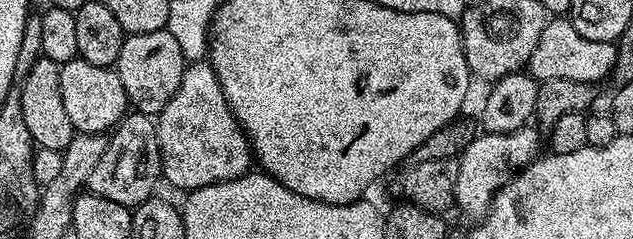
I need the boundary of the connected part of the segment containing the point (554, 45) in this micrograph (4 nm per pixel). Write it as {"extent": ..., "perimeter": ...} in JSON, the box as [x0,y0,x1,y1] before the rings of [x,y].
{"extent":[527,17,617,84],"perimeter":[[[553,17],[548,20],[539,33],[539,45],[535,45],[535,53],[531,53],[527,64],[528,74],[540,81],[551,77],[567,77],[570,81],[600,84],[600,79],[608,80],[613,73],[617,60],[617,43],[607,41],[587,41],[575,29],[575,25],[565,17]]]}

